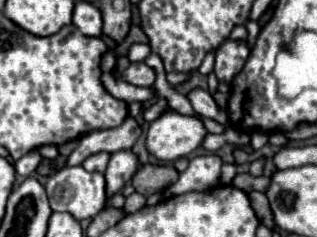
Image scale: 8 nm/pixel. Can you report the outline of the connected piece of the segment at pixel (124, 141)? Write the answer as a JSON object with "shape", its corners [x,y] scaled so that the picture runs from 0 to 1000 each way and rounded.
{"shape":[[[404,489],[366,540],[290,557],[252,582],[252,616],[240,616],[240,633],[215,658],[215,700],[246,700],[278,658],[309,641],[328,637],[353,650],[372,633],[413,629],[442,565],[448,565],[448,540],[416,489]]]}

